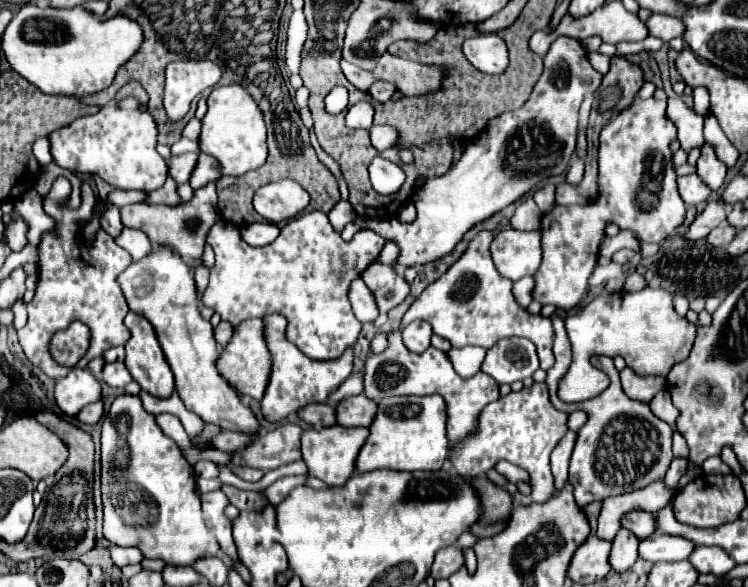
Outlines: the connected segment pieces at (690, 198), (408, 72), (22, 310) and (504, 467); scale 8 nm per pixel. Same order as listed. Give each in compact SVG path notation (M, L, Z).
M697 173L679 177L677 183L679 183L679 193L681 193L685 205L699 205L711 195L711 189L707 189L707 185L703 185L703 181L699 181Z
M385 53L379 65L367 73L367 83L371 87L375 81L391 81L403 95L423 95L441 87L443 73L441 66L421 65Z
M22 299L18 300L14 304L14 306L12 307L12 311L14 313L13 325L16 330L19 330L26 325L28 318L26 305L23 304Z
M500 460L495 465L495 470L507 478L509 482L517 483L519 481L529 482L529 474L505 460Z

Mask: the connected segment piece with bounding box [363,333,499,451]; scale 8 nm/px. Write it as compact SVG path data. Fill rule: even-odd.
M391 333L387 351L379 355L367 355L363 383L365 397L371 397L373 401L381 401L383 397L391 395L441 395L447 403L449 451L453 451L457 443L475 433L475 425L479 425L479 413L483 411L483 407L499 399L499 385L489 375L479 371L471 379L461 379L443 351L429 347L425 353L415 355L407 351L407 347L401 343L399 333Z

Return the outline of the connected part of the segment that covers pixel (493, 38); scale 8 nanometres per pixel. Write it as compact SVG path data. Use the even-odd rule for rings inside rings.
M477 35L463 43L463 53L481 73L503 73L509 65L509 51L497 35Z

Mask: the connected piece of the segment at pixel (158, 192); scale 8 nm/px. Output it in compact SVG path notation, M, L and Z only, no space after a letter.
M169 177L163 187L147 193L145 203L161 203L161 205L177 205L177 203L181 203L179 195L175 193L175 187L177 187L177 183L171 181L171 177Z

